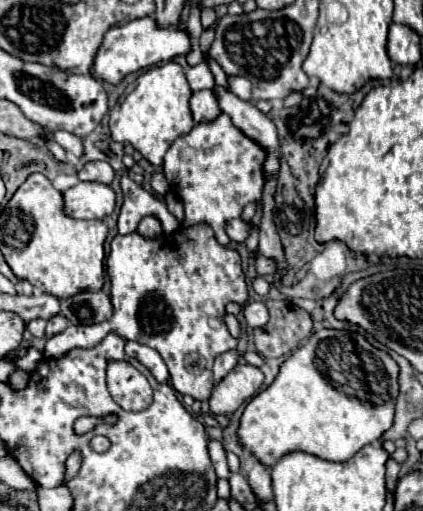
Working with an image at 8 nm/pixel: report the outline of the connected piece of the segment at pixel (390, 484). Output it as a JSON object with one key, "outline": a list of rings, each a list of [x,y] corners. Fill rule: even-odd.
{"outline":[[[389,460],[387,462],[387,490],[391,494],[395,494],[395,488],[397,488],[397,474],[399,474],[399,464],[395,460]]]}

